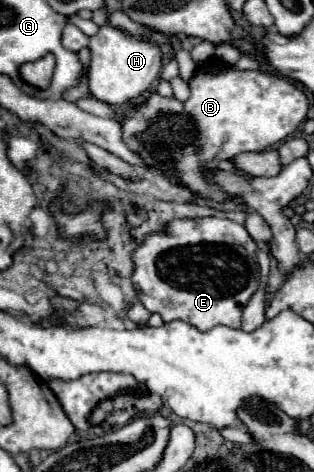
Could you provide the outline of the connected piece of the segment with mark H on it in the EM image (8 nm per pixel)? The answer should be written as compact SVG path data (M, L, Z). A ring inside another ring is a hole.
M102 25L88 43L92 65L88 69L88 89L90 95L108 105L124 105L132 97L142 95L160 75L162 59L160 47L142 39L128 39L114 27Z

